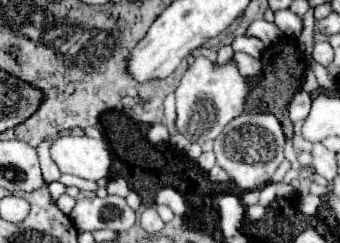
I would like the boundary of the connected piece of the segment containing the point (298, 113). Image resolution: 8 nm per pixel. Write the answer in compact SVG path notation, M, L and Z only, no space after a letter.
M299 90L293 98L293 102L289 104L289 118L293 122L299 122L299 120L307 118L309 112L311 112L311 102L313 102L311 96L305 90Z

